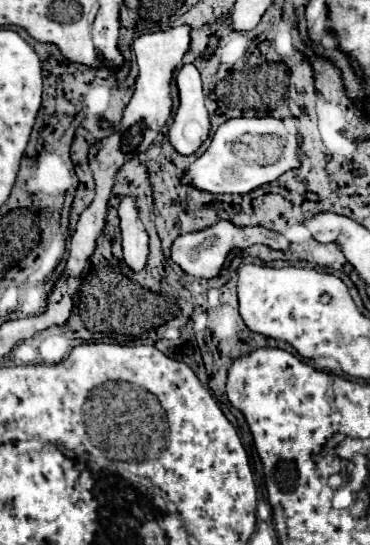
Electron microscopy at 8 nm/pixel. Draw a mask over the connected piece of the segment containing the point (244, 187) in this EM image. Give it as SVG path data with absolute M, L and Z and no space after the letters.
M253 117L253 119L229 119L225 121L213 135L211 145L207 147L207 151L197 157L181 175L181 183L195 187L199 191L209 191L209 193L249 193L261 185L267 185L271 181L275 181L279 175L283 175L289 169L299 167L299 159L297 159L297 145L299 145L299 137L295 133L287 133L281 131L283 125L279 125L279 119L275 117Z

